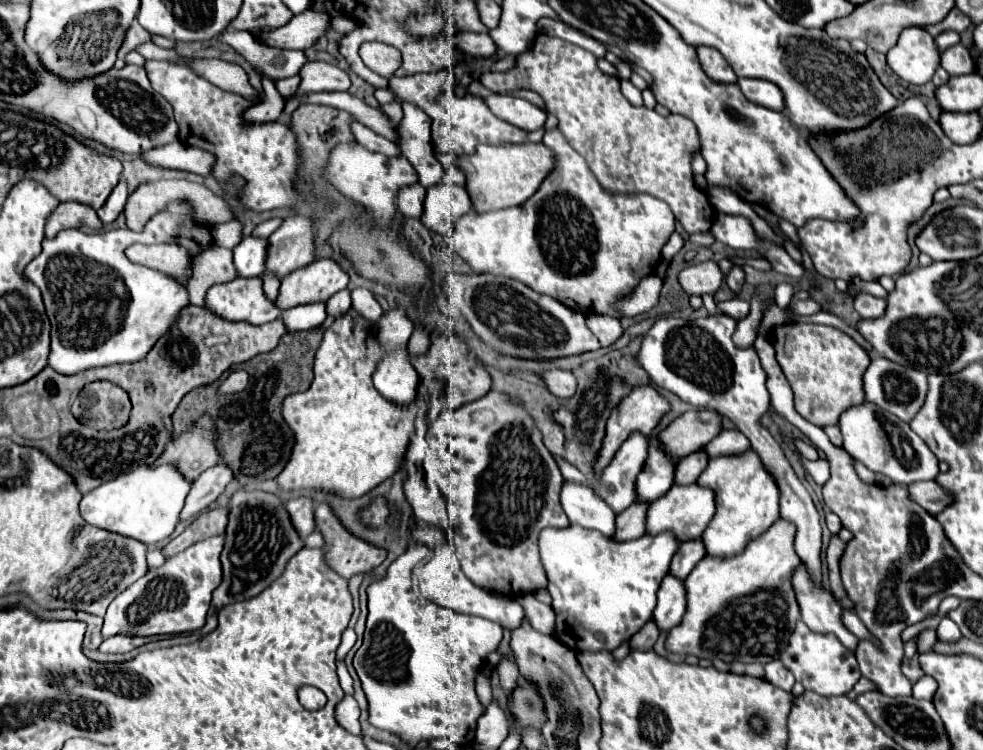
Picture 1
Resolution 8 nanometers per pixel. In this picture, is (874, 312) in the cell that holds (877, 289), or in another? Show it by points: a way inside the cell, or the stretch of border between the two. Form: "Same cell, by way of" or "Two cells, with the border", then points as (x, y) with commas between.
Two cells, with the border (854, 298), (859, 292), (866, 292), (870, 295), (886, 299)

